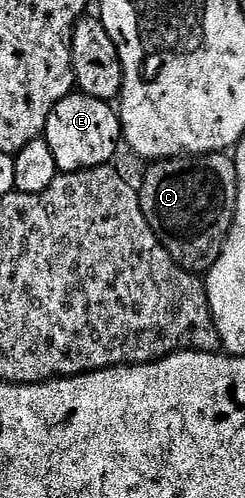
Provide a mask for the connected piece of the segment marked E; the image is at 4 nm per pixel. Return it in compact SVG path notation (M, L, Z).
M70 94L53 105L45 123L43 138L51 146L51 154L55 154L58 173L99 168L108 165L117 147L122 147L121 118L118 109L110 102L82 94Z

